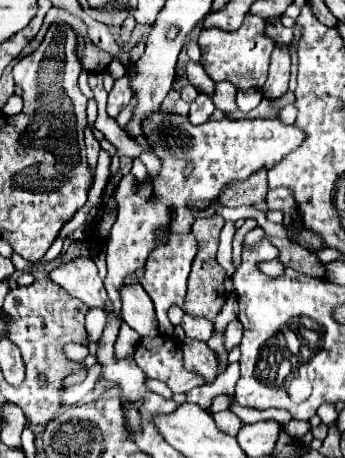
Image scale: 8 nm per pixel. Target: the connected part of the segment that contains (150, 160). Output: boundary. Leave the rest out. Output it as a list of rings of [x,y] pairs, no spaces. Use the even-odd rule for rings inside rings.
[[[141,154],[141,162],[145,164],[145,168],[147,168],[147,172],[151,176],[159,176],[159,172],[161,172],[161,160],[155,154]]]

